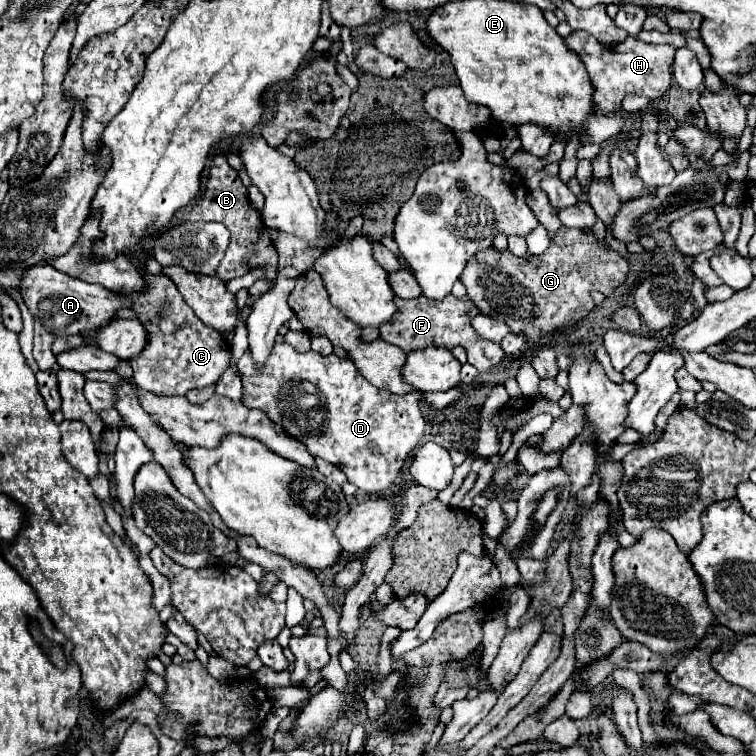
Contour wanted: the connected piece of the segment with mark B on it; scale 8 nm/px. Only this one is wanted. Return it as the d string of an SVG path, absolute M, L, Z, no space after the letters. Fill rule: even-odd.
M225 156L213 158L209 178L207 178L207 184L205 184L205 192L193 202L191 212L187 212L183 220L193 220L193 218L209 218L211 222L221 222L231 232L227 256L221 260L221 266L217 268L217 276L221 276L223 280L233 280L233 278L243 276L243 266L245 266L245 270L249 266L249 268L264 267L267 270L264 279L270 281L276 279L277 250L269 240L267 226L261 222L261 214L247 200L247 188L243 186L237 170L233 170L227 164Z

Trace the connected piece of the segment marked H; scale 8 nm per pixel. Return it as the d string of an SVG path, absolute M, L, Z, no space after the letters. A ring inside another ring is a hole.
M583 30L571 32L571 36L565 38L565 44L573 52L577 52L579 58L583 60L583 64L591 76L591 82L595 86L595 104L599 106L599 110L603 114L619 110L625 94L637 94L637 96L645 96L645 98L653 100L653 98L663 96L673 82L671 66L673 66L675 46L669 46L669 44L655 46L655 44L647 44L635 36L627 36L625 42L621 42L615 48L615 52L611 52L611 50L603 48L601 44L597 44L595 40L591 40L589 34L585 34Z

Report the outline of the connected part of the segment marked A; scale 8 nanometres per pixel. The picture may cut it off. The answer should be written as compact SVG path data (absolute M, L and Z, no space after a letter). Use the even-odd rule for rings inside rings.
M33 266L23 272L21 296L35 318L35 346L33 358L39 370L53 370L57 366L57 356L51 352L51 344L59 336L87 334L103 328L115 320L121 308L131 308L131 300L125 294L115 294L99 284L83 282L81 278L63 274L53 266Z

